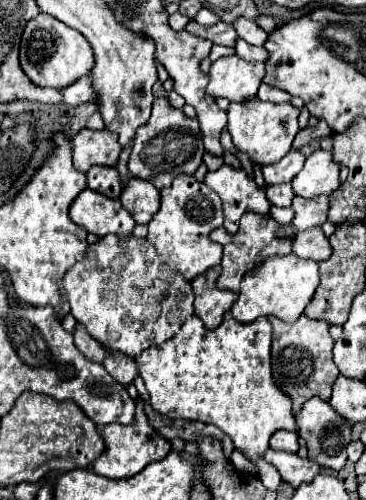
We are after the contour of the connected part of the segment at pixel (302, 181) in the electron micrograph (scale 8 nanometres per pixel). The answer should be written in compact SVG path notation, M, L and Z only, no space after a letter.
M317 149L313 151L305 167L293 177L293 191L299 197L315 197L315 195L329 195L339 187L339 163L333 161L329 151Z

